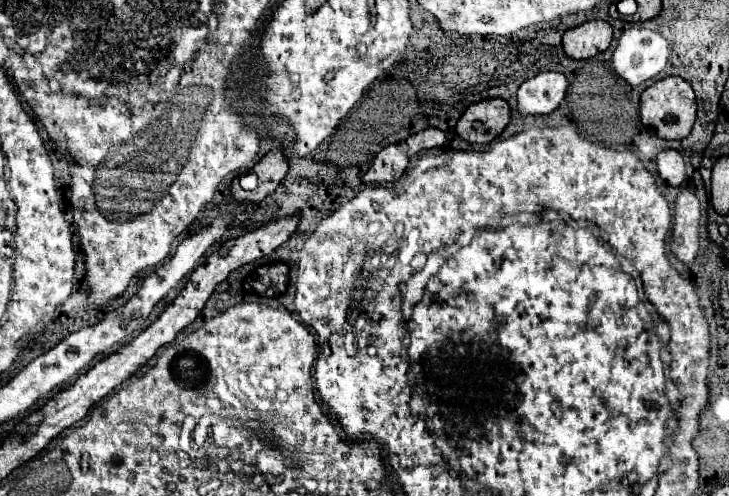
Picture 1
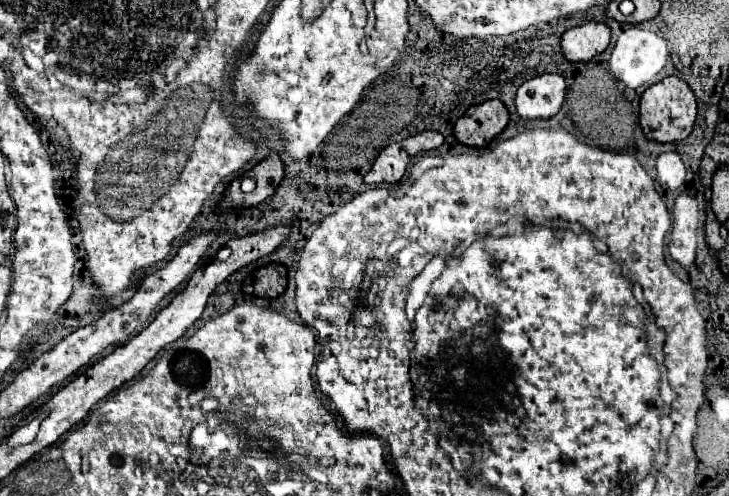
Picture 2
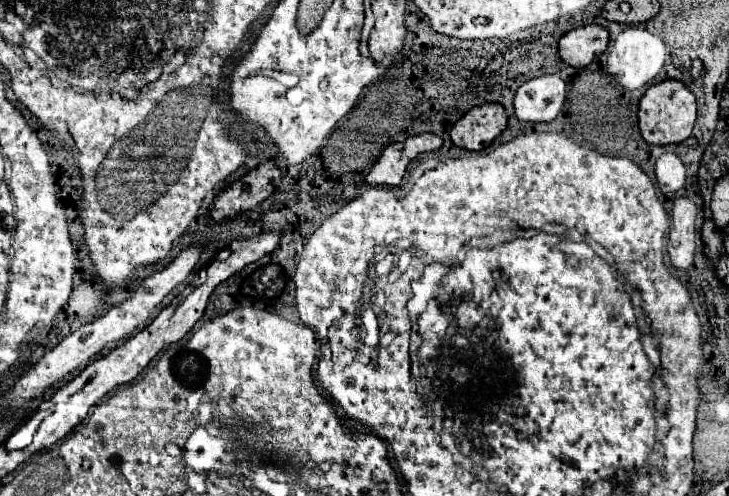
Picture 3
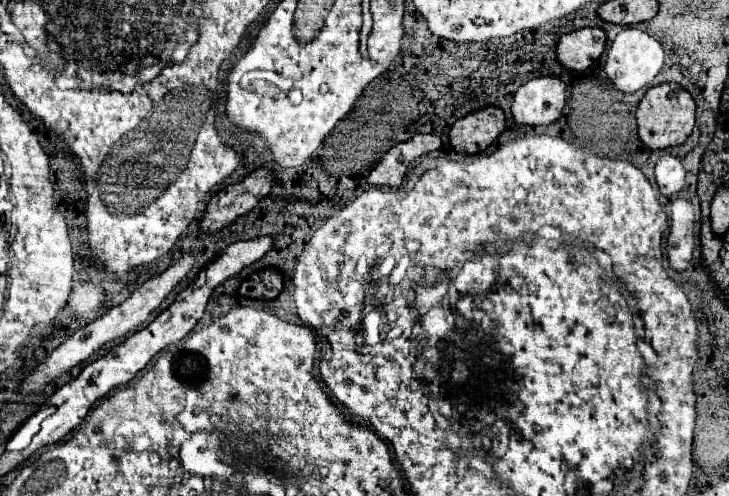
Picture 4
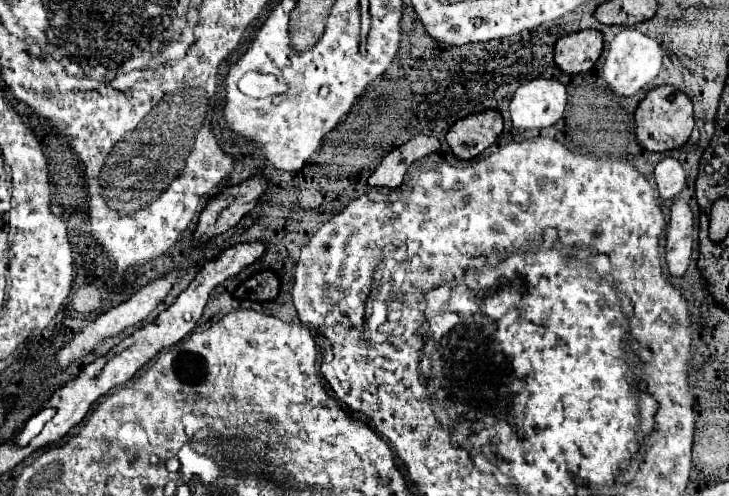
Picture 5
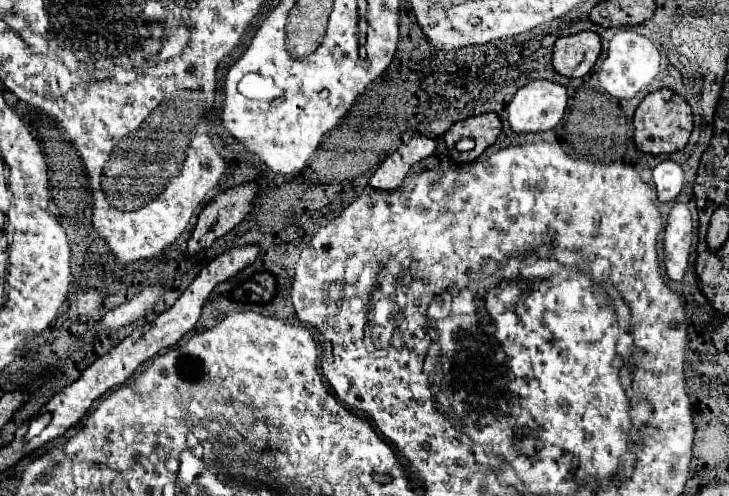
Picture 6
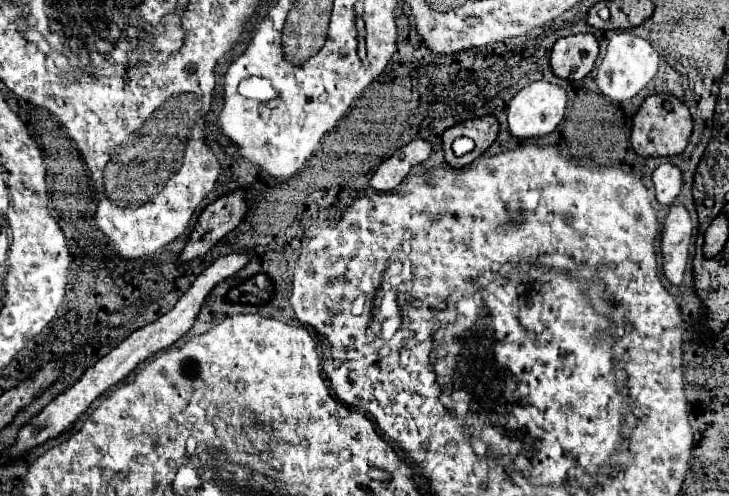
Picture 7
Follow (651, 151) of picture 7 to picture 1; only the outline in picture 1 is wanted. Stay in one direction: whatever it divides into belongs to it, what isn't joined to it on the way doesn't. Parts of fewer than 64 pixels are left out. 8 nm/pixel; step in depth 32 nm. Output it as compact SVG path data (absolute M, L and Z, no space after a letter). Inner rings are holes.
M666 76L654 82L642 92L640 116L642 116L642 124L660 138L666 138L666 140L686 138L696 120L696 98L694 98L692 86L680 76Z

